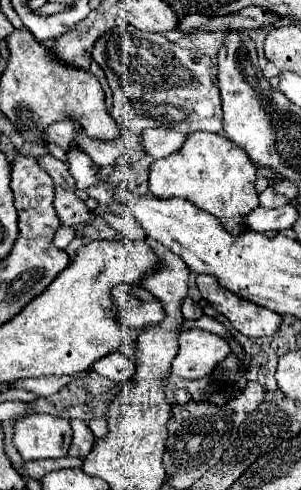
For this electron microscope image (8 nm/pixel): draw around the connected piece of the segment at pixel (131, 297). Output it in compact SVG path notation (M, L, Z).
M117 284L111 288L111 296L115 298L115 306L119 312L119 322L123 328L139 328L149 326L163 320L161 302L143 288Z

